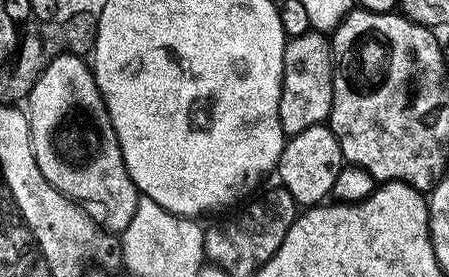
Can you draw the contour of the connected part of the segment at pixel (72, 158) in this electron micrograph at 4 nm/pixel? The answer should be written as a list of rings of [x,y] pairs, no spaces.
[[[62,54],[43,70],[27,101],[31,146],[43,178],[55,190],[85,209],[109,234],[120,234],[135,218],[139,193],[127,174],[123,150],[111,126],[107,106],[93,77],[92,67],[77,56]]]

